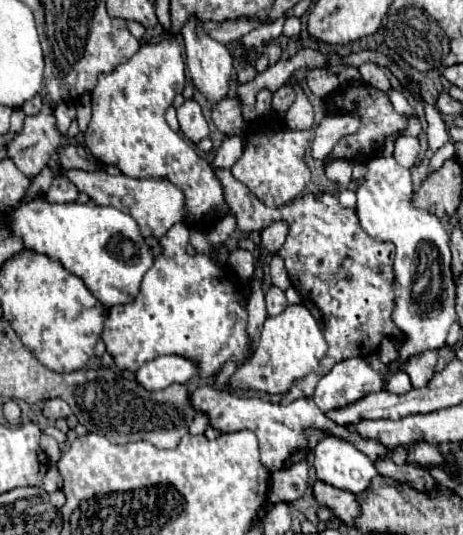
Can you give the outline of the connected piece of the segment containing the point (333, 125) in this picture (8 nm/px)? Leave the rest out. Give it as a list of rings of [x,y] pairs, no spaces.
[[[327,115],[317,131],[315,131],[315,139],[313,139],[313,147],[311,147],[311,155],[315,159],[327,159],[327,155],[333,151],[333,147],[347,135],[353,135],[359,131],[361,125],[361,117],[359,115]]]

